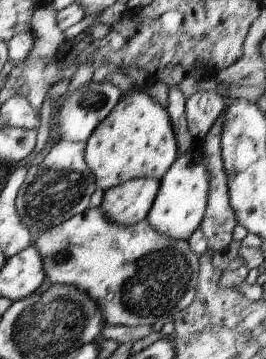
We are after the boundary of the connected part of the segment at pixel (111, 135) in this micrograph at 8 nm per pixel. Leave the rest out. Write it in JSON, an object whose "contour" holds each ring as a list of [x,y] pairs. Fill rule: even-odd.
{"contour":[[[135,89],[135,93],[131,91],[127,95],[121,93],[121,101],[85,141],[85,163],[93,173],[95,187],[103,193],[133,179],[161,181],[175,159],[177,141],[171,119],[165,107],[153,101],[145,89]]]}

